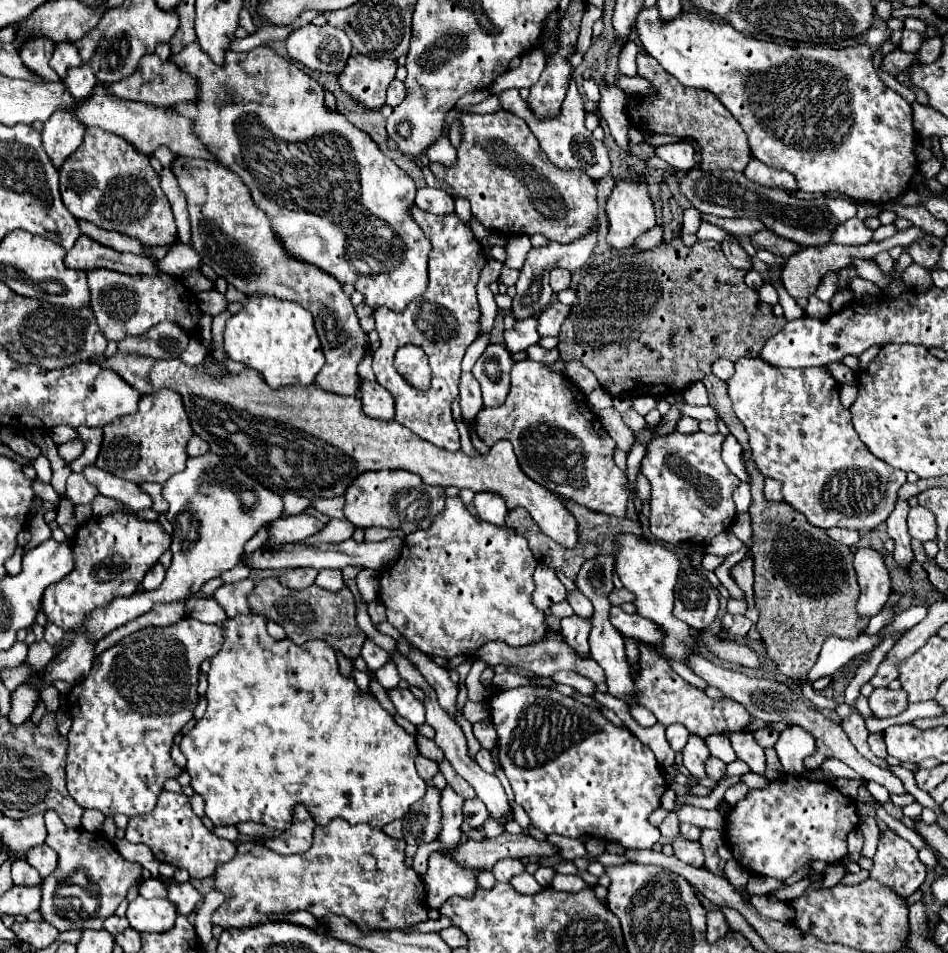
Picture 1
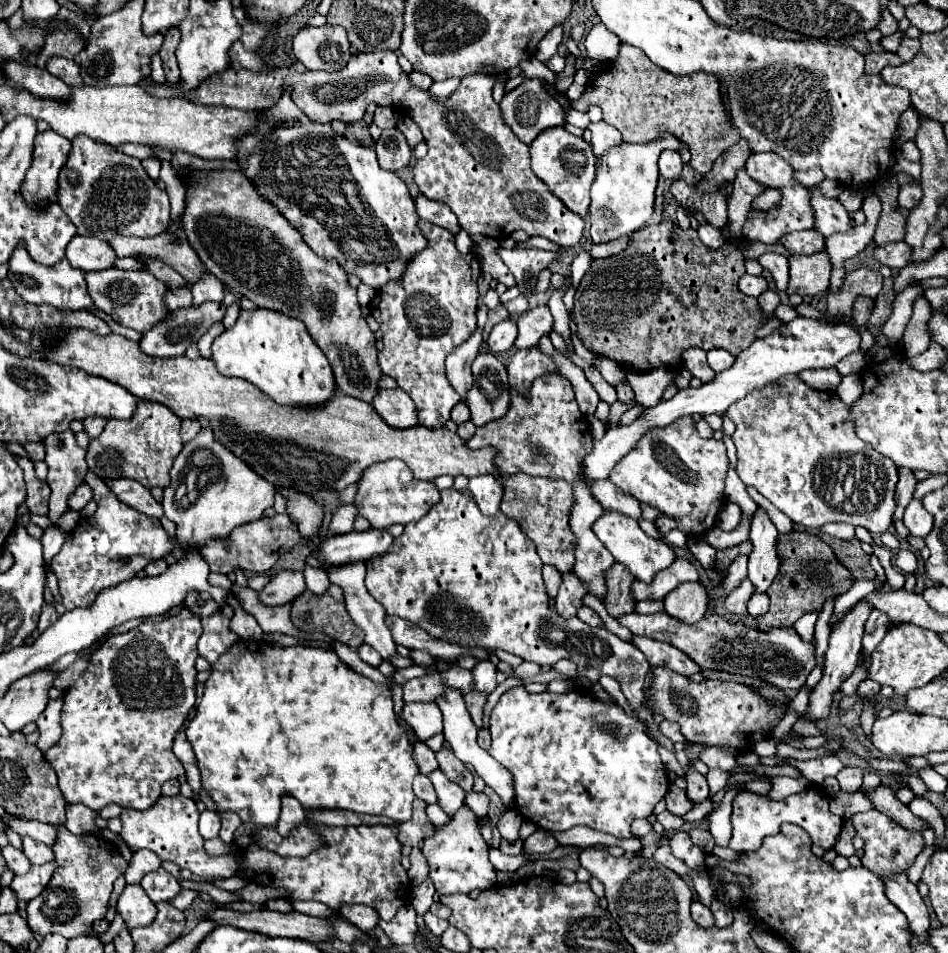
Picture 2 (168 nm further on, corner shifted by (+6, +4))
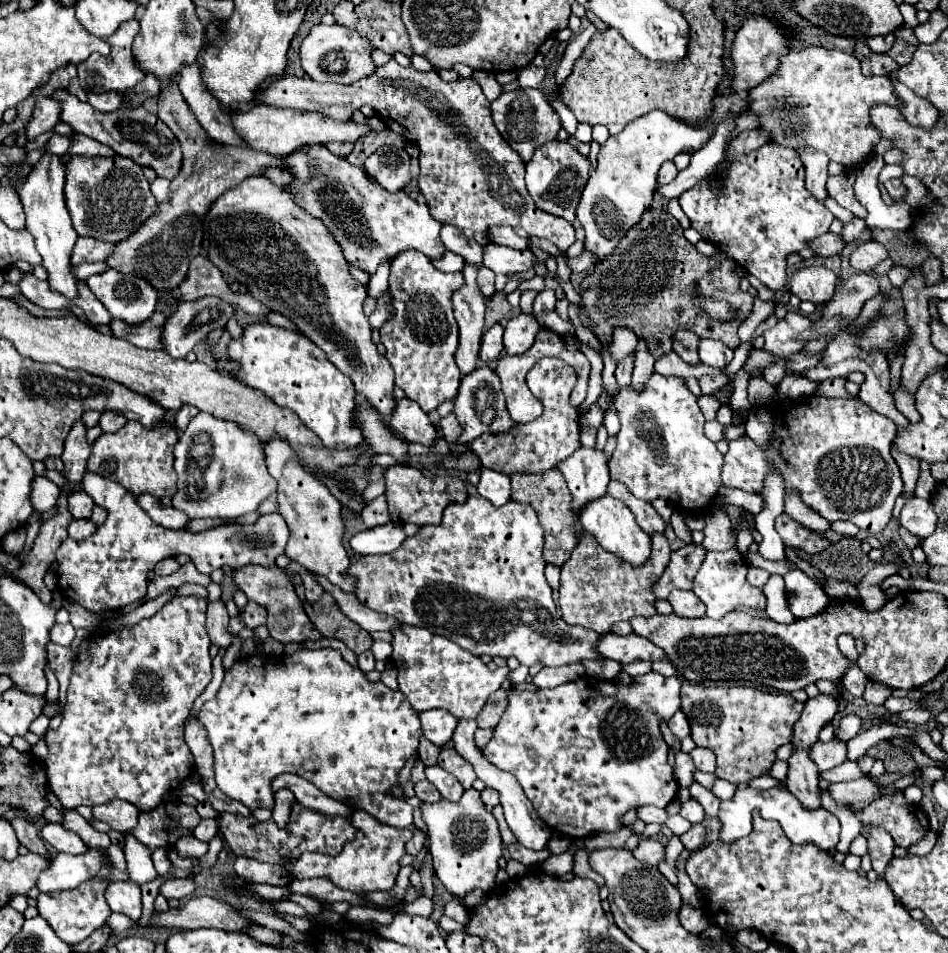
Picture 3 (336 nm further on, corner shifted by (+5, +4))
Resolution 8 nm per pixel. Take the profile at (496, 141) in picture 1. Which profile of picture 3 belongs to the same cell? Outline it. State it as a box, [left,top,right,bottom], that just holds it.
[257,61,575,251]

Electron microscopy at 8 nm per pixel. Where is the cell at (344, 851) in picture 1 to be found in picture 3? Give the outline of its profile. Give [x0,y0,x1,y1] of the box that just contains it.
[285,813,413,895]

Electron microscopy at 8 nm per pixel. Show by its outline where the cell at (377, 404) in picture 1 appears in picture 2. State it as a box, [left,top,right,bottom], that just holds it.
[372,389,418,429]

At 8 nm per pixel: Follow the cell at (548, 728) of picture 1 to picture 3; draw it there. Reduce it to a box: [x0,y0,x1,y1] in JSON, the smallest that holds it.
[483,671,681,839]

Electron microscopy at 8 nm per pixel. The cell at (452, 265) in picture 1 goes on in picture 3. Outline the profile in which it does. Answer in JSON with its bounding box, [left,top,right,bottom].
[379,251,463,413]

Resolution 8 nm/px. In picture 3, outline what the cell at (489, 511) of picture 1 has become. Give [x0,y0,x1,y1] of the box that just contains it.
[477,469,511,507]

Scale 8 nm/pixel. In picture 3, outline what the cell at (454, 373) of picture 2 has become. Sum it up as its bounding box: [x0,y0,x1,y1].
[451,265,485,375]

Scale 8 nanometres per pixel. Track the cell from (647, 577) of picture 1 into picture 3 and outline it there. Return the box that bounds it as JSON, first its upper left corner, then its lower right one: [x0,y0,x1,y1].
[579,495,651,565]

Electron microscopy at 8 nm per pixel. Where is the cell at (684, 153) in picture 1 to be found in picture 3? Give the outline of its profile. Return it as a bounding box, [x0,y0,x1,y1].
[657,161,677,185]

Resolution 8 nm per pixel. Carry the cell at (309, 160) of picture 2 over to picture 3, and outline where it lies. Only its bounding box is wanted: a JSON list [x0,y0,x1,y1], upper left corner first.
[287,145,445,275]

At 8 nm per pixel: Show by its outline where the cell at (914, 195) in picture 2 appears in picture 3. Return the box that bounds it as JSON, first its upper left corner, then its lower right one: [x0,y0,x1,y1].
[883,179,905,201]

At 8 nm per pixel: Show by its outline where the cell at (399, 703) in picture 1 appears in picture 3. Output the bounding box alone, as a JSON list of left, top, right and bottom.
[419,709,457,747]

